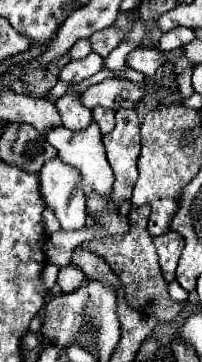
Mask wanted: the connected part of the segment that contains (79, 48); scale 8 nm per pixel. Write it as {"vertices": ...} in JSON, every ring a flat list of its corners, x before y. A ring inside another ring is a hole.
{"vertices":[[87,39,77,41,77,43,69,49,71,59,83,59,83,57,85,57,85,55,89,55,89,53,91,53,91,43,89,43]]}

